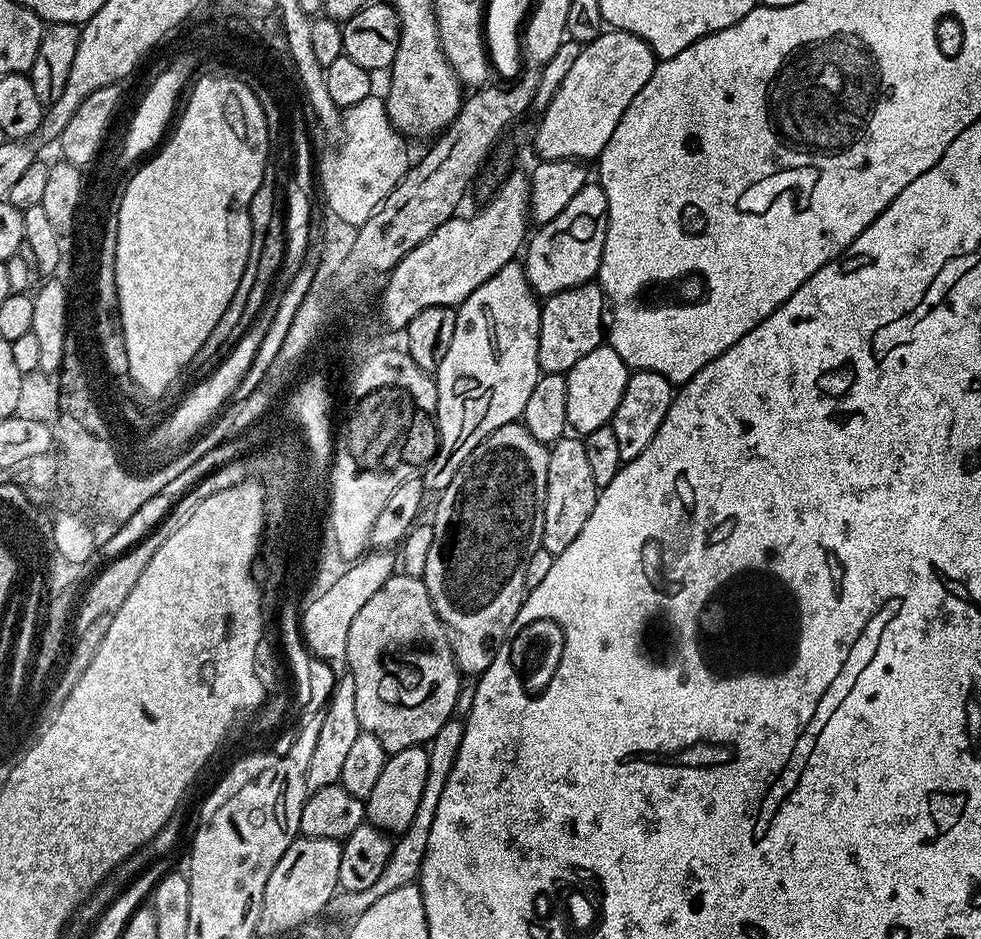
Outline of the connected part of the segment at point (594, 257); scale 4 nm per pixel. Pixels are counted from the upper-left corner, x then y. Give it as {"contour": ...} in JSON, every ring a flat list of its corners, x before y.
{"contour":[[589,182,582,190,578,190,578,194,574,194,570,206,566,206,566,210,558,214,558,218,539,225,531,233,522,263,526,278,537,297,547,298,597,279,606,242,607,225,608,203,604,189,599,183]]}

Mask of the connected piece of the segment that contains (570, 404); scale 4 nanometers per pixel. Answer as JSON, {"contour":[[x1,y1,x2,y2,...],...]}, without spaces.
{"contour":[[599,346,579,358,578,362,566,373,566,418,568,428,576,434,587,434,605,427,611,421,614,410,618,410,618,402,622,402,622,390,626,390,626,382,630,370,614,349]]}

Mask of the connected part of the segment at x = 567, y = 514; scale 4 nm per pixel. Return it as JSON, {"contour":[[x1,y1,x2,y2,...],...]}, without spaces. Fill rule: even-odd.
{"contour":[[572,434,561,436,548,448,542,547,554,554,566,550,566,546,570,546,574,538,578,538,582,526,586,526,586,518,590,518,590,510,594,510,597,495,598,489,586,459,586,446,583,439]]}

